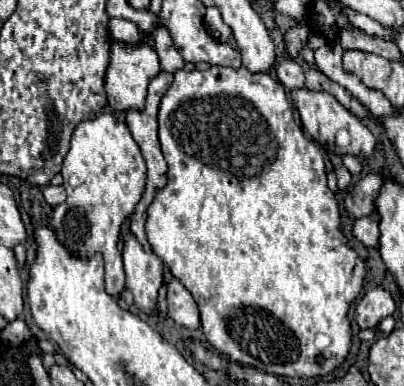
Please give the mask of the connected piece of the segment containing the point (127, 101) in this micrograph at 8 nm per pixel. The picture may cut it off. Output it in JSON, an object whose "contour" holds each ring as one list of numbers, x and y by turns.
{"contour":[[113,42,111,46,111,62,105,74,105,92,109,98,109,106,125,114,127,110,143,110,145,108,145,96,149,82,161,72,159,68,159,56,149,44,123,44]]}

